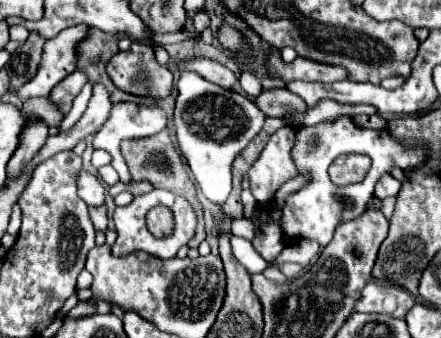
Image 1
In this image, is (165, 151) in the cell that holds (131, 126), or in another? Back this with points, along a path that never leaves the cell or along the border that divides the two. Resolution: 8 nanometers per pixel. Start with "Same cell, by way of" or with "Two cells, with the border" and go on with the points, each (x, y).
Two cells, with the border (131, 180), (129, 169), (121, 152), (121, 142), (126, 139), (150, 137), (150, 135), (155, 135), (166, 128)

